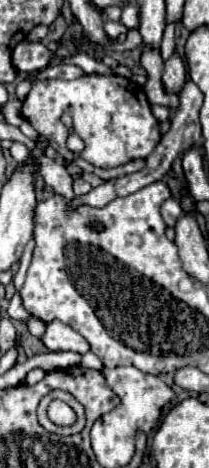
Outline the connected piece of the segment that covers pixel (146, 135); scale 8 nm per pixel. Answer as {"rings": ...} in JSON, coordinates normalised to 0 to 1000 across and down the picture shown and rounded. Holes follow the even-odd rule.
{"rings":[[[402,158],[373,171],[182,171],[153,179],[124,214],[105,218],[105,248],[163,269],[172,282],[191,282],[201,295],[230,295],[230,308],[301,335],[344,342],[388,333],[431,350],[450,350],[459,359],[545,359],[545,355],[612,350],[622,342],[651,342],[651,338],[699,338],[766,299],[766,269],[756,269],[756,256],[727,248],[727,235],[718,235],[718,222],[699,214],[679,184],[660,184],[651,175],[632,175],[593,162],[555,162],[555,158],[536,158],[536,162]],[[306,239],[325,239],[344,248],[354,286],[373,286],[411,308],[392,325],[335,325],[316,316],[325,278],[287,261],[287,248]]]}

